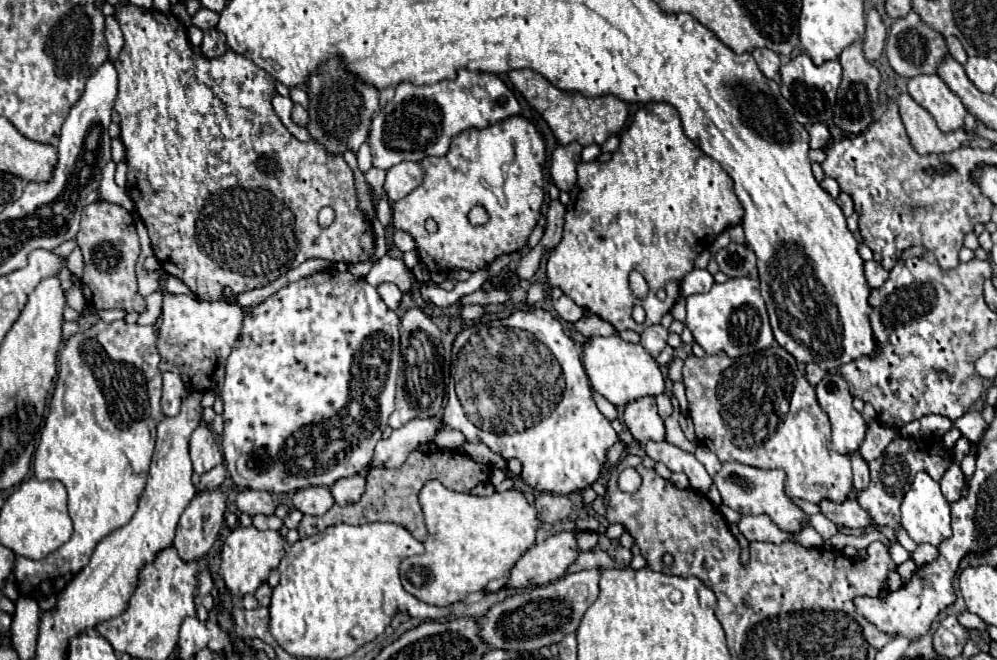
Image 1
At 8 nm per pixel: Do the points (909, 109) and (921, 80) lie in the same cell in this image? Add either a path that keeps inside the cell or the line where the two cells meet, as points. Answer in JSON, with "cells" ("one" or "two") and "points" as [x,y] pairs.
{"cells":"two","points":[[907,92],[918,105],[924,107],[934,117],[942,131],[951,133],[965,126]]}

